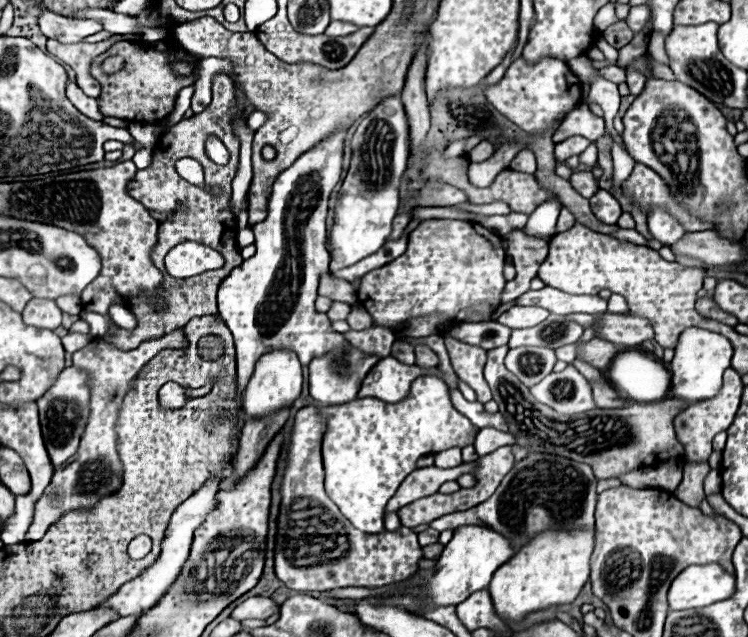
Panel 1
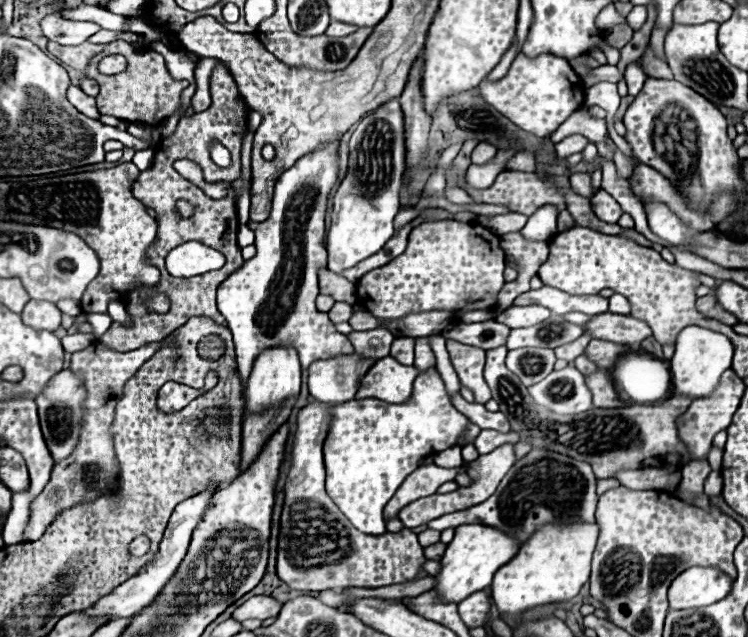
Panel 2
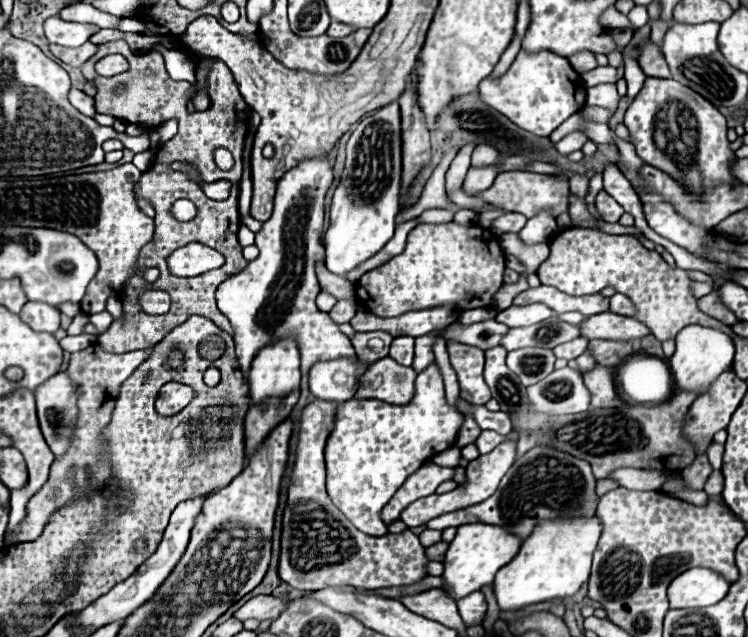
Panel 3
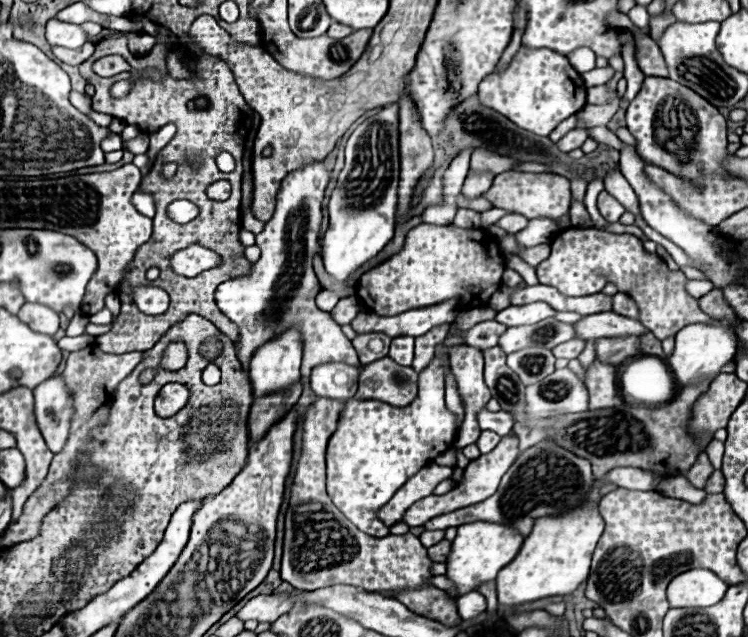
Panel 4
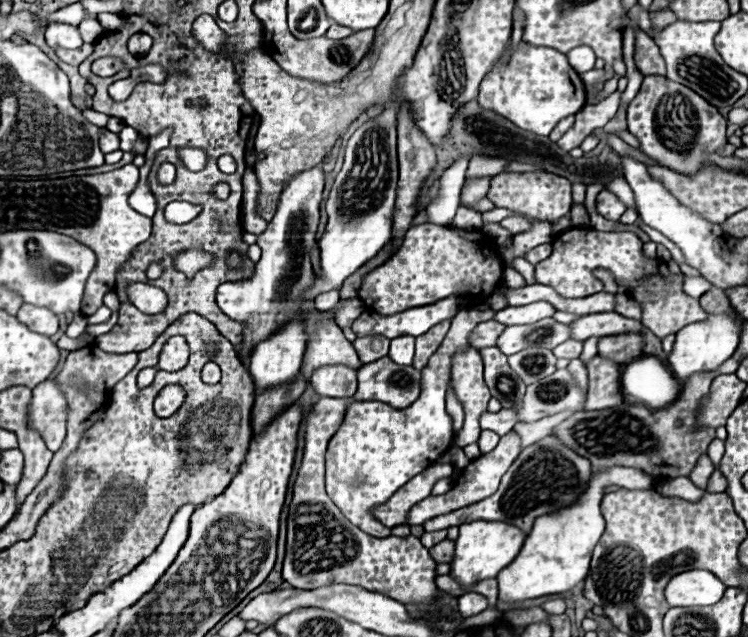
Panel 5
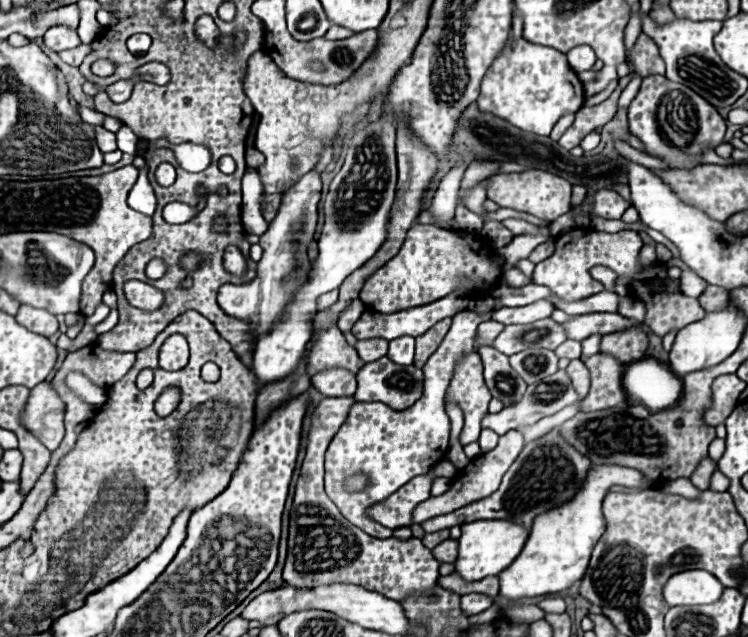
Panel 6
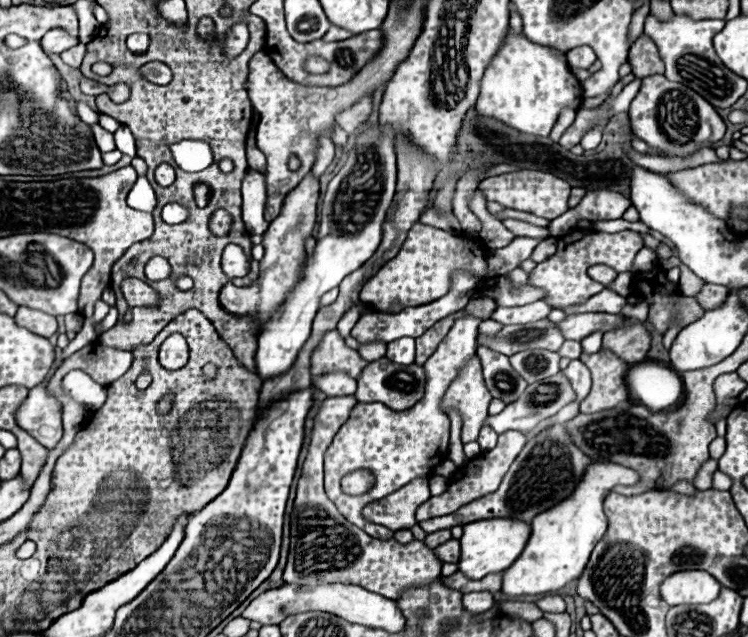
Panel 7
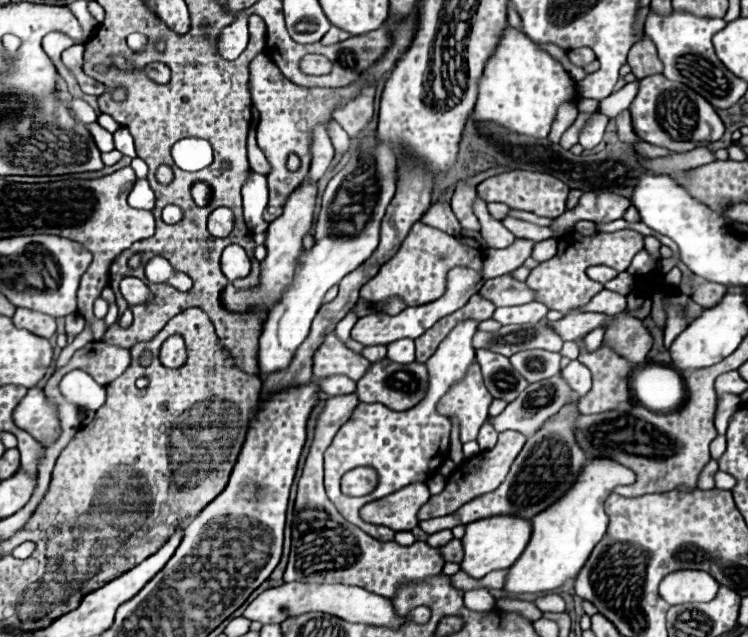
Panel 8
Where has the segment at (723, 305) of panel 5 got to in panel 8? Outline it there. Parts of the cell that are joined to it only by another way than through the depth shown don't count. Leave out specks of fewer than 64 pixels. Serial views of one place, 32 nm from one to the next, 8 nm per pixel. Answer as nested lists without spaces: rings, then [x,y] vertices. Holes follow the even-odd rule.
[[[696,278],[696,282],[698,282],[698,286],[696,286],[692,298],[694,298],[694,302],[698,302],[702,308],[712,308],[712,306],[716,306],[716,304],[724,298],[724,294],[726,294],[726,286],[718,286],[718,284],[714,284],[714,282],[704,282],[702,278]]]

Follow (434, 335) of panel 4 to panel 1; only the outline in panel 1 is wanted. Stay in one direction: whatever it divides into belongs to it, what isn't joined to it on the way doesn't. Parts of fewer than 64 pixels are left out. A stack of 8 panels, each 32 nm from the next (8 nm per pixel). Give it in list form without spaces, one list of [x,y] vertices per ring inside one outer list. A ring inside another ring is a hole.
[[[418,346],[416,356],[418,356],[418,362],[416,362],[416,364],[422,366],[422,368],[438,366],[438,356],[436,356],[436,352],[432,352],[428,346]]]

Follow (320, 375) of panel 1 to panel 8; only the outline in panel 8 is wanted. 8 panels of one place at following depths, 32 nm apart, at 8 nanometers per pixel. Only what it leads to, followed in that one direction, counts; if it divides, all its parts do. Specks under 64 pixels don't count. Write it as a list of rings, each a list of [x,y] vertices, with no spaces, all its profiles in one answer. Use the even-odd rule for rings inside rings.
[[[340,374],[338,376],[328,376],[328,378],[320,378],[320,380],[316,380],[316,384],[328,396],[344,396],[344,394],[354,394],[356,392],[356,382],[350,380],[348,376],[340,376]]]

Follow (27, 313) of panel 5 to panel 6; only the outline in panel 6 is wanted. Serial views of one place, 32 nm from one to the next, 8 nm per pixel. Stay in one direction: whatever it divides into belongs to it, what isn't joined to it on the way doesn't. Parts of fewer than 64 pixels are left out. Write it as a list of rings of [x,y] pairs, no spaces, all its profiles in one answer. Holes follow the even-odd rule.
[[[22,304],[18,314],[16,314],[16,320],[26,326],[28,330],[32,332],[38,332],[42,336],[52,336],[58,332],[58,320],[54,314],[50,314],[48,310],[42,310],[42,308],[32,308],[32,306],[26,306]]]

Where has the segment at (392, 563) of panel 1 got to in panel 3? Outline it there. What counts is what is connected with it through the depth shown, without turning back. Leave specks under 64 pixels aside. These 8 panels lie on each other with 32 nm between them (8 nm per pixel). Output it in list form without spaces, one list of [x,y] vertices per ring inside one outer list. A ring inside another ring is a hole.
[[[316,400],[308,404],[300,414],[296,460],[290,472],[288,500],[282,516],[280,538],[280,578],[296,590],[322,590],[330,586],[354,586],[354,588],[388,588],[414,584],[422,580],[428,558],[418,536],[410,530],[400,534],[368,536],[352,526],[340,510],[334,508],[324,488],[324,444],[330,428],[334,428],[334,410],[338,404]]]

